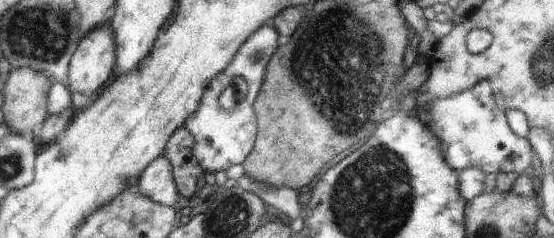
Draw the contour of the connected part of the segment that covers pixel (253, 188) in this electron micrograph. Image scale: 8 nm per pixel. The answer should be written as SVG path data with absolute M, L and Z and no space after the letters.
M247 176L237 180L237 185L244 190L257 194L269 207L280 211L282 219L292 221L304 213L302 200L298 193L290 187L266 186Z

